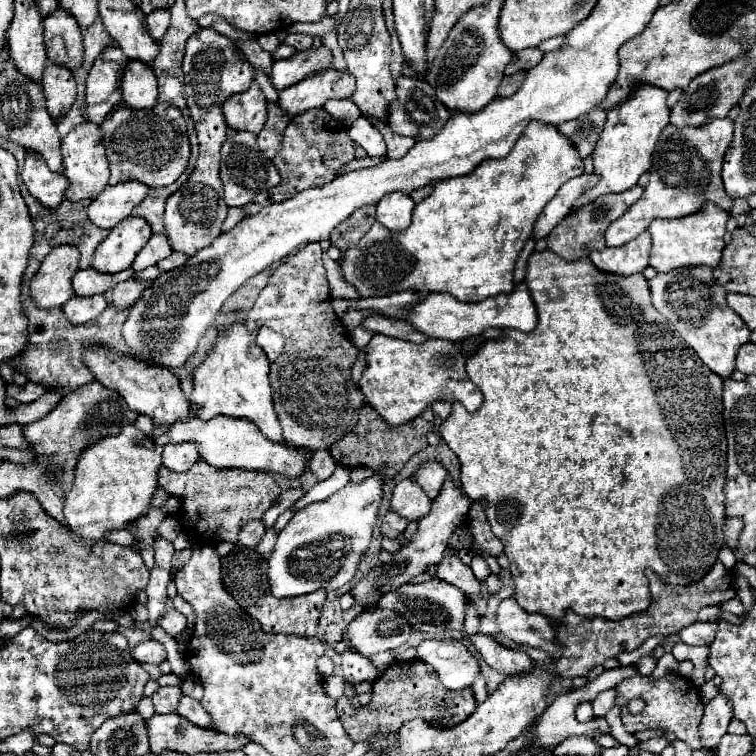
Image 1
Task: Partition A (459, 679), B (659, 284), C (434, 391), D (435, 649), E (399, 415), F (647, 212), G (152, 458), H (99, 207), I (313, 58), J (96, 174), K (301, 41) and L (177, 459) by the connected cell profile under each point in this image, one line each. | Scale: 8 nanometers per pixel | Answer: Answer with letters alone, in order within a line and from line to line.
A D
B
C E
F
G
H
I
J
K
L

